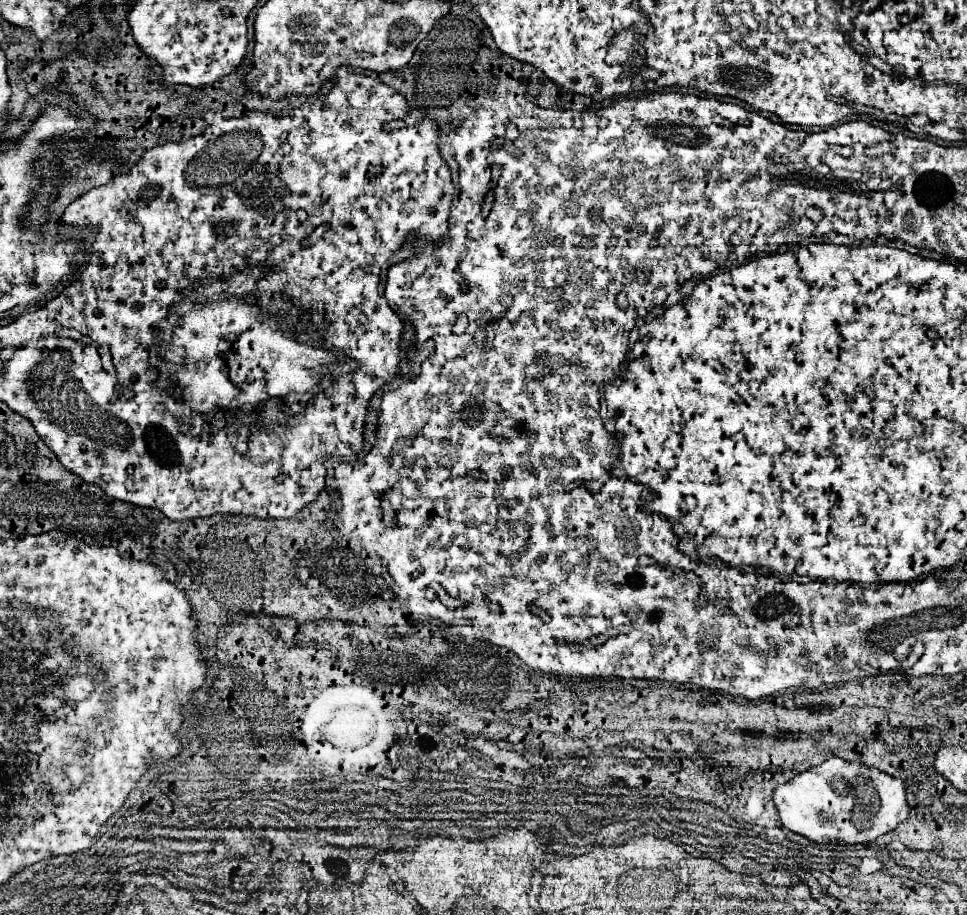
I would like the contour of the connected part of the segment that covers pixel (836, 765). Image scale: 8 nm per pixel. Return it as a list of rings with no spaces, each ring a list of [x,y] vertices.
[[[839,756],[795,774],[785,784],[779,784],[773,792],[773,802],[785,828],[807,836],[817,844],[867,844],[877,836],[891,832],[909,816],[905,784],[901,778],[865,766],[861,760],[847,762]]]

